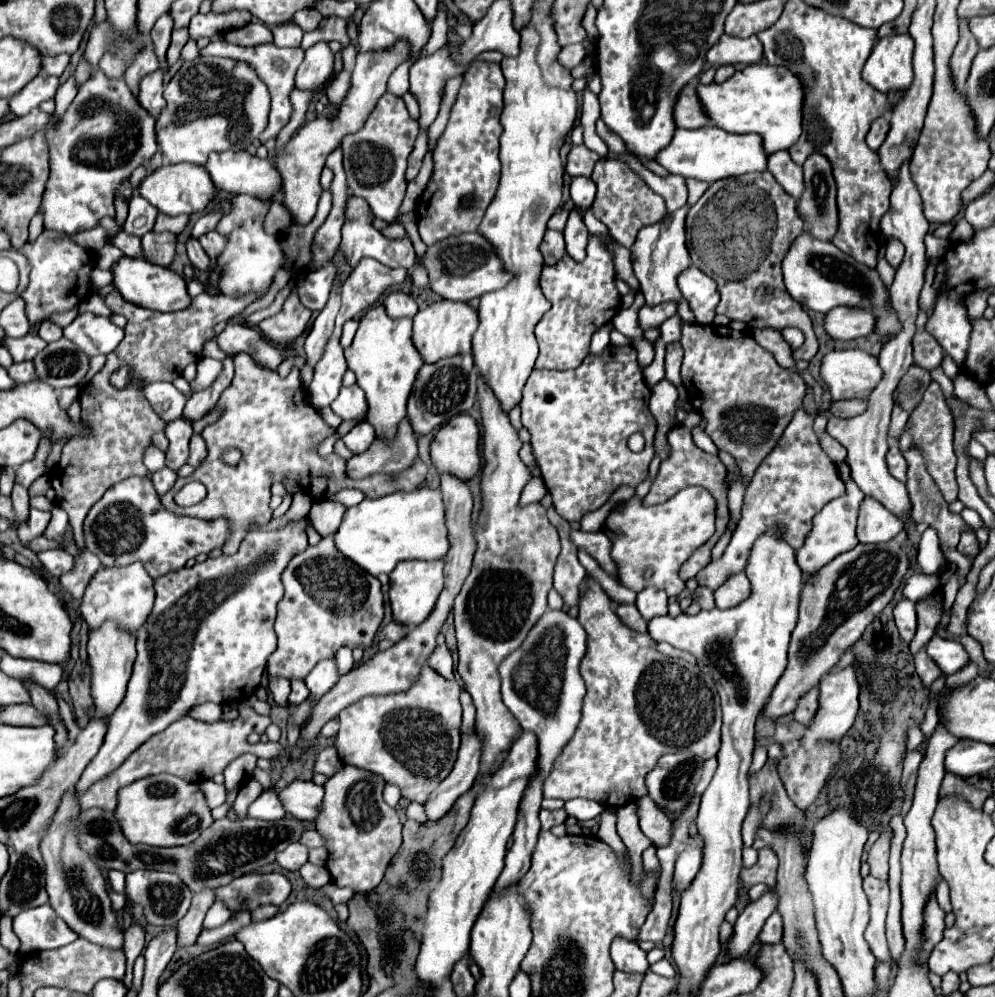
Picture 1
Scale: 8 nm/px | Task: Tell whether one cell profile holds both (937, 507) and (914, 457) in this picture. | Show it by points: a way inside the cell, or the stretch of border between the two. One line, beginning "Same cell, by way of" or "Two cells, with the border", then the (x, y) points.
Same cell, by way of (925, 481)

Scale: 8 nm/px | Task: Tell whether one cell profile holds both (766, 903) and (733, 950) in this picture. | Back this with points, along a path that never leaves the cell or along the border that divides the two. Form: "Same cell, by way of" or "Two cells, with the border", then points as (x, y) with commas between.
Same cell, by way of (746, 926)

